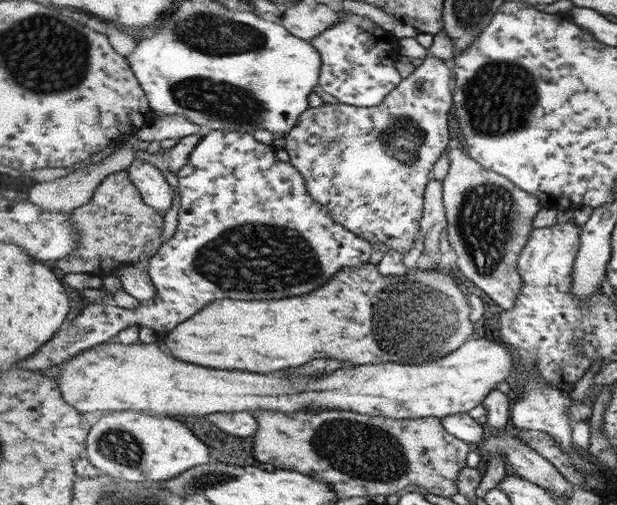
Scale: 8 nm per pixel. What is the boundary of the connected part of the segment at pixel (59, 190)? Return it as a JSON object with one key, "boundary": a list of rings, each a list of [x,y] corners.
{"boundary":[[[127,144],[124,148],[116,150],[108,158],[100,162],[93,162],[87,168],[75,171],[61,179],[53,182],[40,183],[30,188],[27,197],[33,203],[40,205],[45,212],[51,214],[73,214],[80,207],[91,203],[93,196],[109,176],[129,169],[129,166],[135,162],[136,154],[139,149],[133,144]]]}

